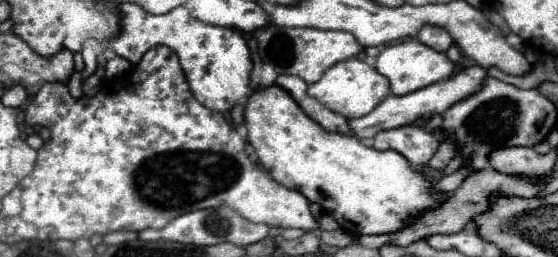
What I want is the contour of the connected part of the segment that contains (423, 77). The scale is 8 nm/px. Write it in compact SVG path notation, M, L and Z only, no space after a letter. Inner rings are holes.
M402 41L388 45L376 59L376 71L386 75L390 79L390 87L394 95L406 95L412 91L418 91L422 87L428 87L436 81L444 81L454 73L454 63L446 57L446 53L434 51L432 47L426 47L418 41Z

